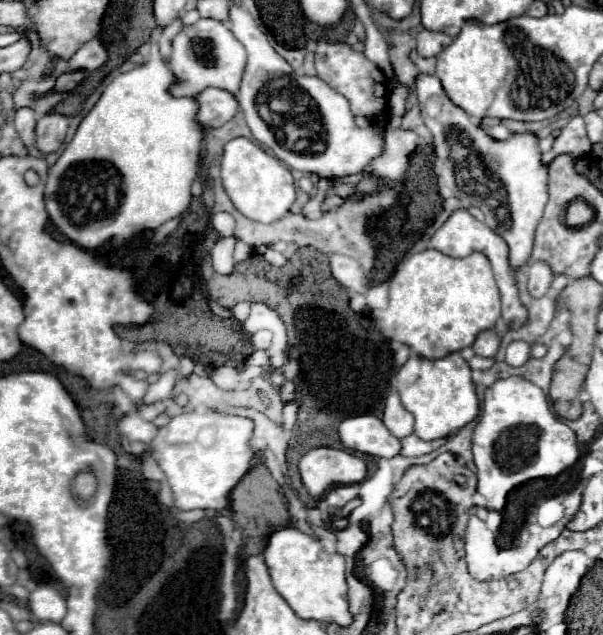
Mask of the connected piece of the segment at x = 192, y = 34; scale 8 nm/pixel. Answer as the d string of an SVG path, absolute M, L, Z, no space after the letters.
M202 17L176 35L168 65L178 77L178 85L174 85L174 93L178 93L178 97L194 97L206 87L220 87L236 93L240 87L242 69L246 65L246 51L242 49L242 43L232 35L232 31L224 25L224 21Z

